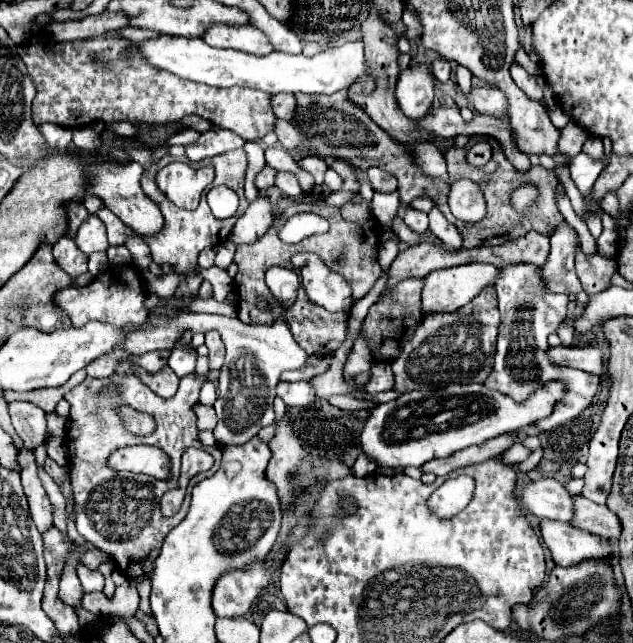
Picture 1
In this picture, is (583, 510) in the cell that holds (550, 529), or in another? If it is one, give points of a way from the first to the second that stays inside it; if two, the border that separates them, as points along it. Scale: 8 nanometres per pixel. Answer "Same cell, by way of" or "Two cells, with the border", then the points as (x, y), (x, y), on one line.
Two cells, with the border (570, 523), (580, 530), (585, 530), (590, 532), (590, 534), (595, 534), (611, 541)

